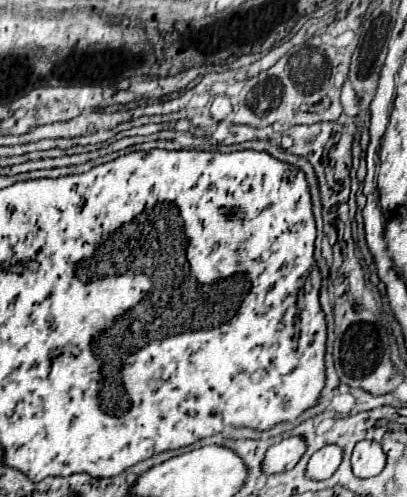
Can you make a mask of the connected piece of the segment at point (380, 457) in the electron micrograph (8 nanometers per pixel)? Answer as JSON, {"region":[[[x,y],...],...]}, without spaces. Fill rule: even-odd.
{"region":[[[362,440],[352,452],[352,472],[358,478],[370,478],[382,472],[386,464],[386,454],[378,442]]]}

